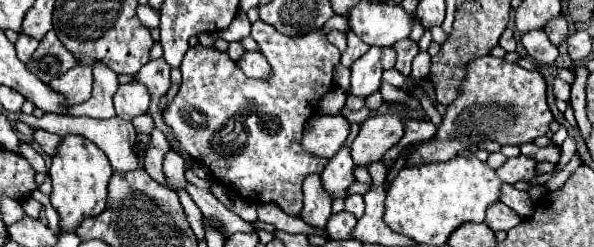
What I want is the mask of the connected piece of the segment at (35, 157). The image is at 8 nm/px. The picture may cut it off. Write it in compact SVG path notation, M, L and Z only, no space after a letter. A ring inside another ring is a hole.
M20 141L20 153L28 159L28 163L36 169L36 171L48 171L46 169L46 165L44 165L44 159L42 159L42 155L30 145L30 143L26 143L26 141Z

